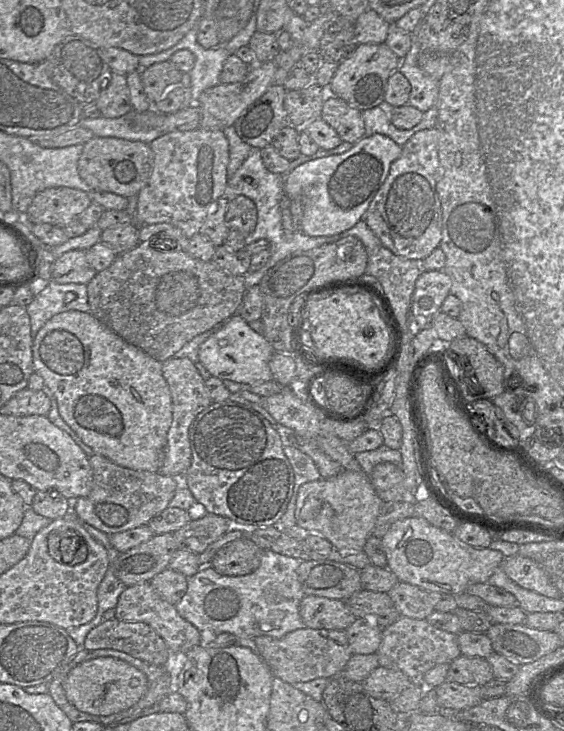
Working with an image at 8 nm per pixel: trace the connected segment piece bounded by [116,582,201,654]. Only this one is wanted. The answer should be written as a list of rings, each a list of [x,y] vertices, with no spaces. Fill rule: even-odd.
[[[143,582],[127,587],[119,597],[116,606],[116,619],[125,622],[142,622],[151,626],[166,642],[171,652],[188,653],[201,644],[201,632],[182,618],[175,605],[165,601],[152,587]]]

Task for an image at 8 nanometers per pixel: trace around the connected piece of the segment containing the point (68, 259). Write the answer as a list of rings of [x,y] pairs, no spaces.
[[[72,250],[59,256],[54,264],[52,281],[59,284],[88,284],[97,274],[88,263],[87,250]]]

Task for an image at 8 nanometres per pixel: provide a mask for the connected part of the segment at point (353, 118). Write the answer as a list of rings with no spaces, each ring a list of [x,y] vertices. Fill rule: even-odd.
[[[334,94],[326,96],[320,118],[338,133],[342,142],[355,144],[365,136],[361,111]]]

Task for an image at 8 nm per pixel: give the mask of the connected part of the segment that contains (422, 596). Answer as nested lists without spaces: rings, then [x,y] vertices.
[[[398,582],[388,595],[402,617],[427,619],[435,610],[429,602],[429,592],[405,582]]]

